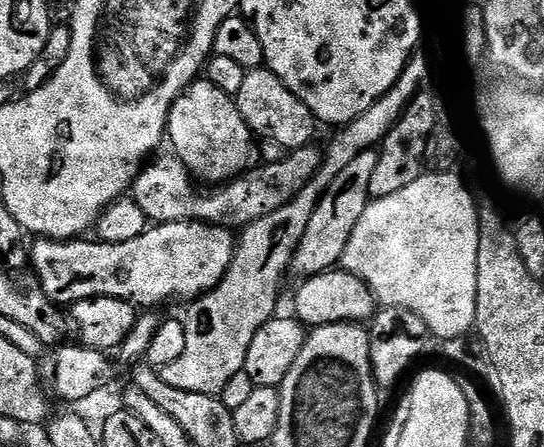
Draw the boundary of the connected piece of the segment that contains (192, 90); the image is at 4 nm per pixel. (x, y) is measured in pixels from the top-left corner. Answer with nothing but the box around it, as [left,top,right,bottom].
[167,78,255,186]

